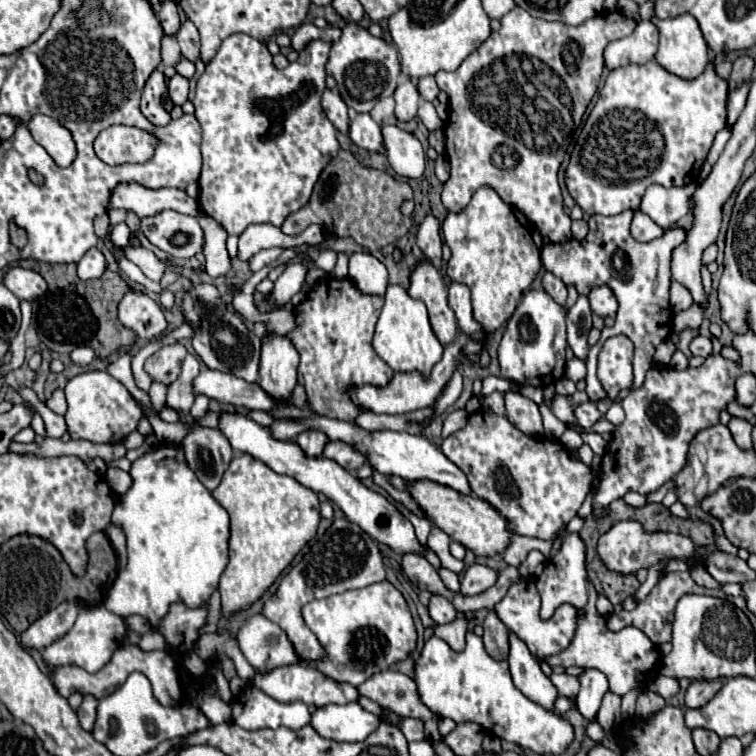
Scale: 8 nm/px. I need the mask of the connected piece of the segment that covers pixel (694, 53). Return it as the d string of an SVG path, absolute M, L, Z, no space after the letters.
M682 14L682 16L672 18L672 20L660 20L660 18L652 16L650 20L658 28L658 34L660 34L660 46L656 52L656 62L664 70L668 70L670 74L680 76L684 80L698 78L704 72L704 68L708 66L708 46L706 46L706 40L702 38L702 32L700 32L694 16Z

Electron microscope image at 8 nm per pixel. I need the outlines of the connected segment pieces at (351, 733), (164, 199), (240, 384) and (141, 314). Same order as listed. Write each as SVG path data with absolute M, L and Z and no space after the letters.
M328 704L312 714L312 728L334 742L364 742L380 724L380 718L366 712L360 704Z
M120 184L110 196L110 208L126 208L140 218L156 216L162 210L176 210L182 214L196 214L196 200L178 188L150 190L140 184Z
M202 368L200 374L192 382L194 394L204 394L206 398L218 400L222 404L230 404L236 408L246 408L246 410L270 410L274 406L280 406L274 398L270 398L260 384L248 384L242 378L236 378L226 372Z
M130 290L122 298L118 316L120 316L120 322L126 328L134 330L136 336L142 340L162 336L166 332L166 326L168 326L160 304L154 302L152 298L148 298L140 290Z

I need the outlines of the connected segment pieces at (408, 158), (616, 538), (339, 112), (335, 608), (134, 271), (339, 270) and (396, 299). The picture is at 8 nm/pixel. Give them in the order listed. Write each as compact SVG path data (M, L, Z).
M382 126L382 136L394 172L404 178L420 178L426 168L426 156L418 138L398 126Z
M618 522L606 534L600 536L596 546L598 558L610 568L610 572L618 574L636 574L640 568L648 568L662 558L676 558L694 566L694 544L688 536L672 534L672 532L646 532L638 522Z
M324 90L324 94L322 94L322 106L324 106L324 112L326 112L328 120L330 120L342 134L348 134L348 128L350 128L348 106L340 100L340 96L338 96L338 94L332 94L330 90Z
M388 580L312 600L302 608L302 618L322 644L324 656L322 660L300 660L300 664L318 668L332 680L348 682L352 686L358 686L376 672L388 670L392 664L406 660L418 642L408 604Z
M120 260L120 268L122 268L122 272L124 272L124 276L132 282L132 284L136 284L136 286L142 286L142 288L146 288L146 290L152 290L152 292L162 292L162 286L158 284L158 282L152 282L152 280L148 280L144 274L142 274L142 270L136 266L136 264L130 264L130 260Z
M338 252L338 264L332 272L334 278L346 278L348 276L348 254L346 252Z
M388 286L372 346L394 372L420 372L422 376L430 376L430 368L442 358L444 350L432 332L426 306L420 300L410 298L402 286Z

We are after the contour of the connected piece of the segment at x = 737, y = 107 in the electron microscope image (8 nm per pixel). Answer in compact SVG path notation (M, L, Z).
M746 82L736 92L730 92L730 96L728 96L728 126L732 126L738 120L740 112L744 110L748 88L750 88L750 84Z

